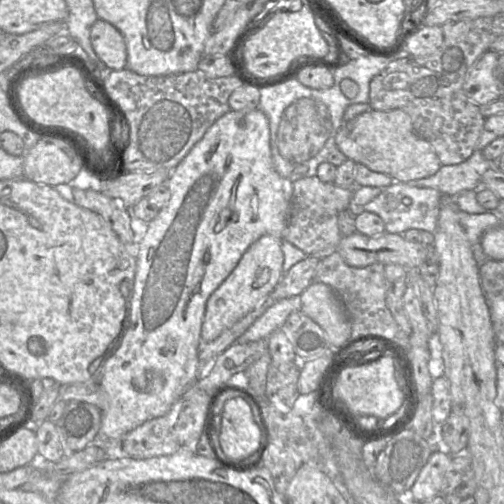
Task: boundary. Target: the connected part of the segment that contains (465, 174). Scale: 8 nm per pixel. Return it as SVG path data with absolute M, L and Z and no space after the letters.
M475 150L464 162L442 165L432 176L408 182L410 186L433 188L445 198L454 198L460 193L480 187L483 174L488 169L497 169L497 161L489 161L482 150Z

